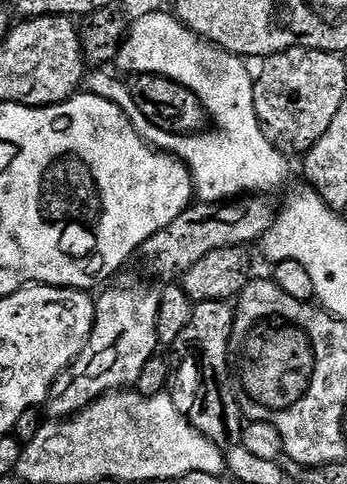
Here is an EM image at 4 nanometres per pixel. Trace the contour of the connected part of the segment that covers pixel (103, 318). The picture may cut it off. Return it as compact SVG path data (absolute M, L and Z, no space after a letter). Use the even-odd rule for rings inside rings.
M121 286L118 290L102 289L101 295L96 295L93 311L93 331L81 355L57 377L55 384L49 390L49 397L43 410L49 413L53 420L64 420L85 409L90 402L96 402L103 394L120 391L132 387L139 380L139 372L143 372L143 364L158 353L157 317L159 316L160 293L155 289L148 290L145 286Z

